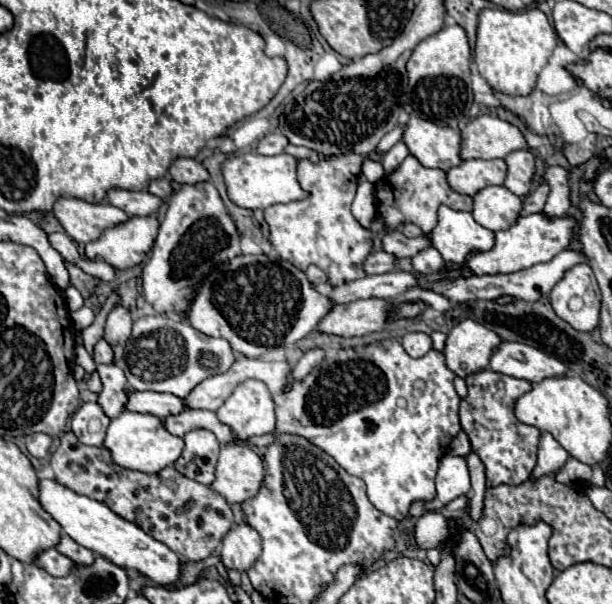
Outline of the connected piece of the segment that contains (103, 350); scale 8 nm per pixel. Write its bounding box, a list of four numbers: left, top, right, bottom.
[93,339,113,365]

